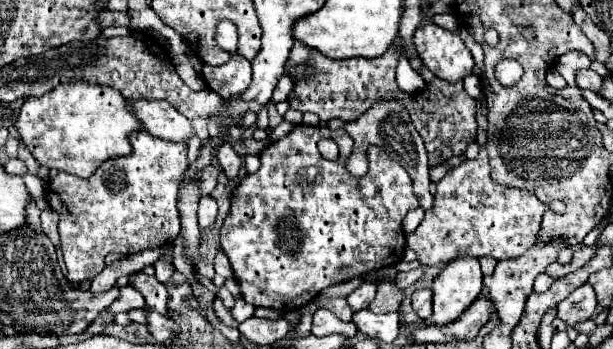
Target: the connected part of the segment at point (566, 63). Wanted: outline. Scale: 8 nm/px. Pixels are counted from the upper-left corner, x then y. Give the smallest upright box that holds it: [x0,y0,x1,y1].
[557,50,591,86]

